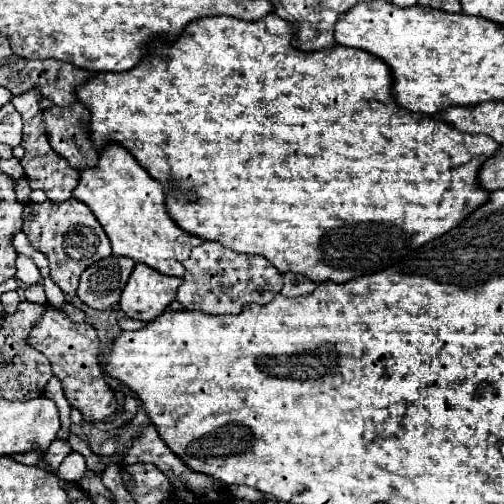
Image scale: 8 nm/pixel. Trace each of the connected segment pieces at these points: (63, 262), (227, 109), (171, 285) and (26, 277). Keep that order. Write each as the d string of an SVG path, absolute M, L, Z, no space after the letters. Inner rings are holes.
M75 198L63 204L55 204L51 200L45 200L43 204L25 204L23 232L35 250L47 256L51 280L59 284L59 288L69 296L77 294L81 272L99 258L107 258L111 254L111 242L107 240L107 234L103 232L99 220L83 202Z
M277 14L265 16L259 22L245 22L229 16L209 16L191 22L183 36L179 36L179 40L175 40L171 46L155 48L151 44L149 54L135 68L121 74L93 74L87 84L77 88L77 94L91 112L89 126L95 148L109 144L111 140L125 146L149 172L149 176L163 184L165 192L169 194L167 210L185 232L205 240L217 240L233 252L261 254L279 272L297 272L313 282L347 282L357 276L391 268L423 244L443 236L451 228L457 228L471 212L475 212L475 208L481 208L489 200L491 192L477 182L477 174L481 164L495 156L495 152L501 148L491 136L465 134L443 120L407 112L393 98L391 68L377 56L347 46L335 46L325 52L301 52L291 44L293 34L295 26Z
M137 264L121 292L119 308L129 318L151 322L175 300L179 284L181 278L177 276L165 276L145 264Z
M19 254L17 256L17 274L15 274L15 278L19 278L25 286L33 286L33 284L39 282L41 274L39 274L39 268L33 264L31 258Z

